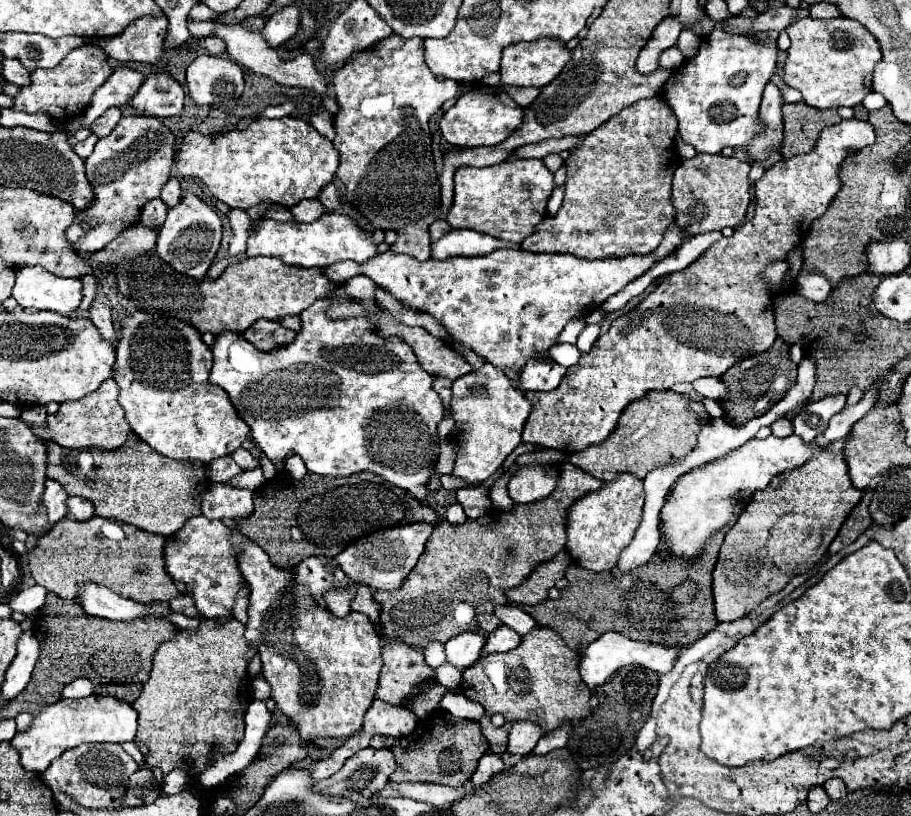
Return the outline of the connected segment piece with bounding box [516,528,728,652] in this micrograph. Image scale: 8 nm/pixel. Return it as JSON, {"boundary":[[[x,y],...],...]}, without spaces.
{"boundary":[[[728,528],[718,532],[698,558],[682,560],[656,554],[650,564],[632,570],[628,576],[618,568],[594,574],[570,564],[566,570],[568,586],[562,588],[562,596],[558,600],[544,600],[534,606],[516,606],[528,612],[538,626],[554,630],[574,652],[582,652],[608,630],[620,632],[632,640],[678,642],[688,646],[718,626],[712,602],[712,570],[726,530]]]}

